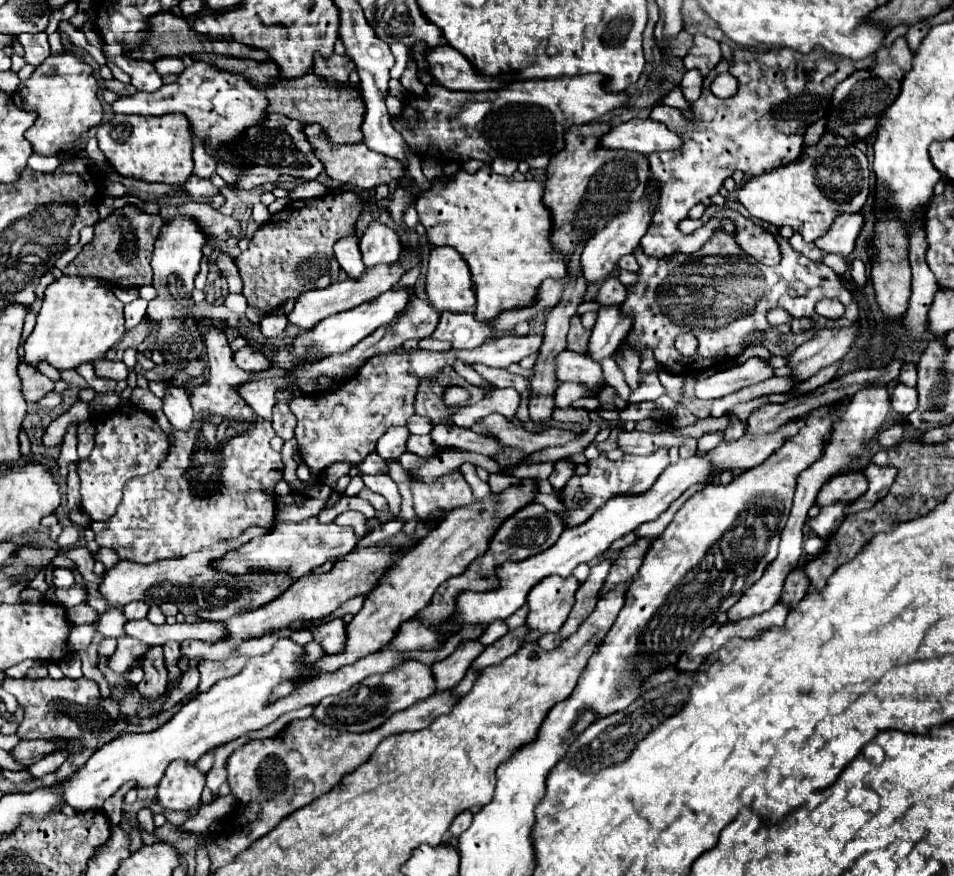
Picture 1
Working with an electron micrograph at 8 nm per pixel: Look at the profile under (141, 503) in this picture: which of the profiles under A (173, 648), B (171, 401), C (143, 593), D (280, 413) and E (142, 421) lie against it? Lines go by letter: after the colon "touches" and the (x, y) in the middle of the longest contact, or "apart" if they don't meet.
A: apart
B: touches (192, 421)
C: touches (192, 551)
D: touches (273, 428)
E: touches (128, 481)

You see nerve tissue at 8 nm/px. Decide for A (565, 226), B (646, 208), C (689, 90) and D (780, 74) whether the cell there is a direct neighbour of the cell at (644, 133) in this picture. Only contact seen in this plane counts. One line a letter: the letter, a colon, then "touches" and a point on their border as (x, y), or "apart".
A: touches (617, 149)
B: apart
C: apart
D: touches (670, 130)

